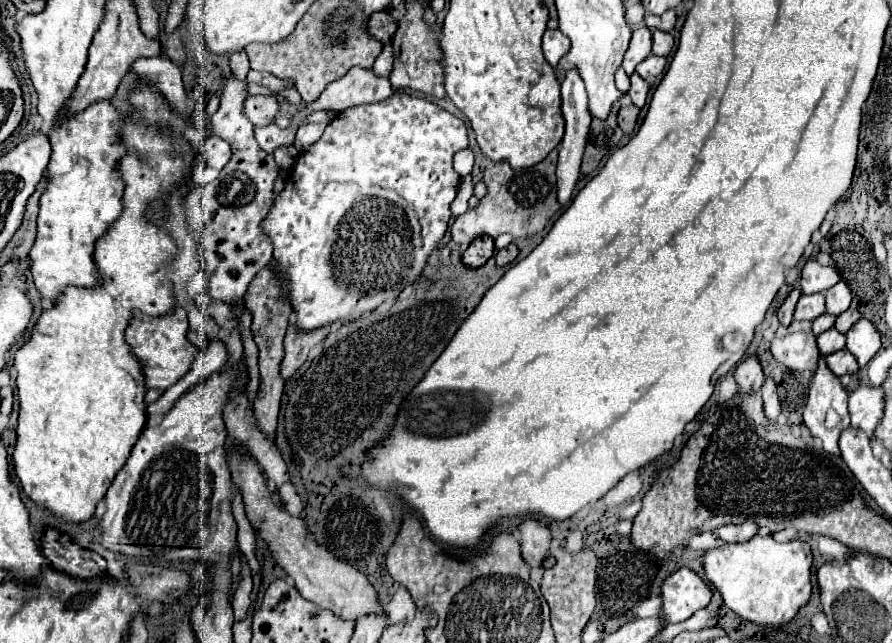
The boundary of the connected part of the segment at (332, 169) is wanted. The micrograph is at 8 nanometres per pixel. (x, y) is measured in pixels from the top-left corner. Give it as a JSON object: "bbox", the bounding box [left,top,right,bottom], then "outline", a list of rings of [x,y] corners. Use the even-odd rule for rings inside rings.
{"bbox":[262,93,468,331],"outline":[[[394,93],[392,97],[378,101],[378,103],[370,103],[370,105],[356,105],[350,107],[342,113],[338,113],[330,125],[326,127],[322,139],[318,143],[314,143],[310,149],[306,149],[290,177],[288,183],[284,187],[284,191],[278,195],[272,211],[268,213],[268,217],[264,219],[262,227],[266,231],[266,235],[272,239],[274,243],[274,257],[270,267],[288,283],[288,299],[292,303],[292,309],[296,313],[296,327],[302,331],[310,331],[322,325],[330,325],[334,321],[342,321],[342,319],[358,319],[360,315],[374,311],[380,303],[384,303],[390,297],[396,297],[406,285],[412,285],[418,275],[422,273],[428,255],[436,249],[438,241],[444,237],[448,221],[450,221],[450,203],[456,199],[458,189],[460,189],[460,175],[454,171],[452,167],[452,157],[454,153],[458,153],[460,149],[468,147],[468,133],[466,133],[466,125],[462,119],[454,117],[452,113],[440,109],[438,105],[434,105],[432,101],[420,99],[420,97],[412,97],[406,93]],[[334,283],[366,283],[366,285],[354,285],[352,287],[352,295],[342,295],[342,297],[334,297]]]}

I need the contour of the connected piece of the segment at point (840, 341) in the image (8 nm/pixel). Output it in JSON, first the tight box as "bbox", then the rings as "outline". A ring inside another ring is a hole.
{"bbox":[818,327,846,357],"outline":[[[834,327],[828,329],[828,331],[824,331],[824,333],[818,337],[818,349],[820,349],[820,353],[822,353],[824,357],[830,355],[830,353],[834,353],[834,351],[844,349],[844,345],[846,345],[846,337],[844,337],[842,333],[838,333]]]}

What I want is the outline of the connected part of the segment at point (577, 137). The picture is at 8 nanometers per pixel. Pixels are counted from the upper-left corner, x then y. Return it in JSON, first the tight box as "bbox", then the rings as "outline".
{"bbox":[556,69,592,205],"outline":[[[574,69],[566,71],[566,79],[562,81],[562,113],[566,119],[566,133],[560,143],[560,159],[558,159],[558,169],[556,169],[558,203],[560,205],[564,205],[572,199],[572,191],[580,177],[580,163],[582,163],[582,155],[584,155],[584,147],[586,147],[586,139],[588,139],[588,131],[590,131],[590,121],[592,121],[592,115],[588,111],[588,97],[586,97],[584,83]]]}

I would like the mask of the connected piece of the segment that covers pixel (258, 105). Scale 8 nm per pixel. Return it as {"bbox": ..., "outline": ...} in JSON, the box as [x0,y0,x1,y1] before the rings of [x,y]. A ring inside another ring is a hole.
{"bbox":[244,95,280,127],"outline":[[[250,95],[244,105],[246,117],[254,123],[254,127],[270,125],[278,113],[280,105],[272,95]]]}

